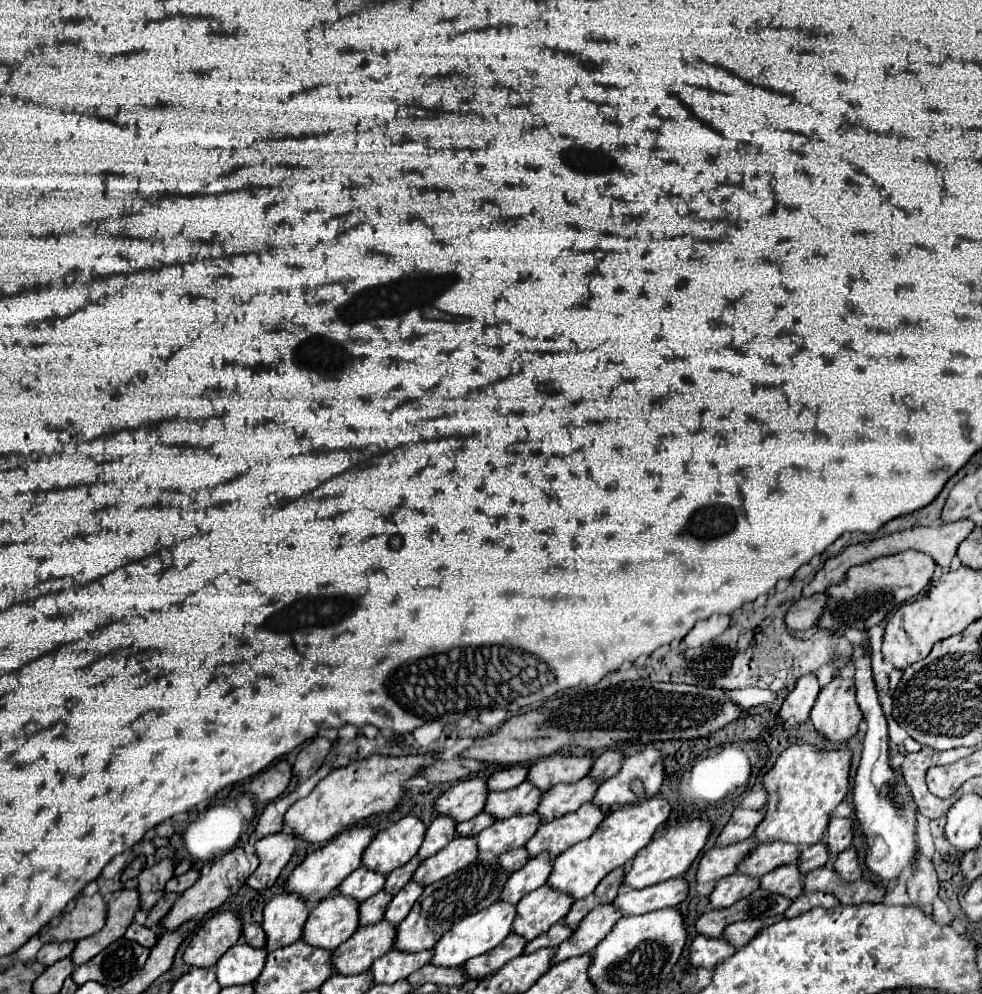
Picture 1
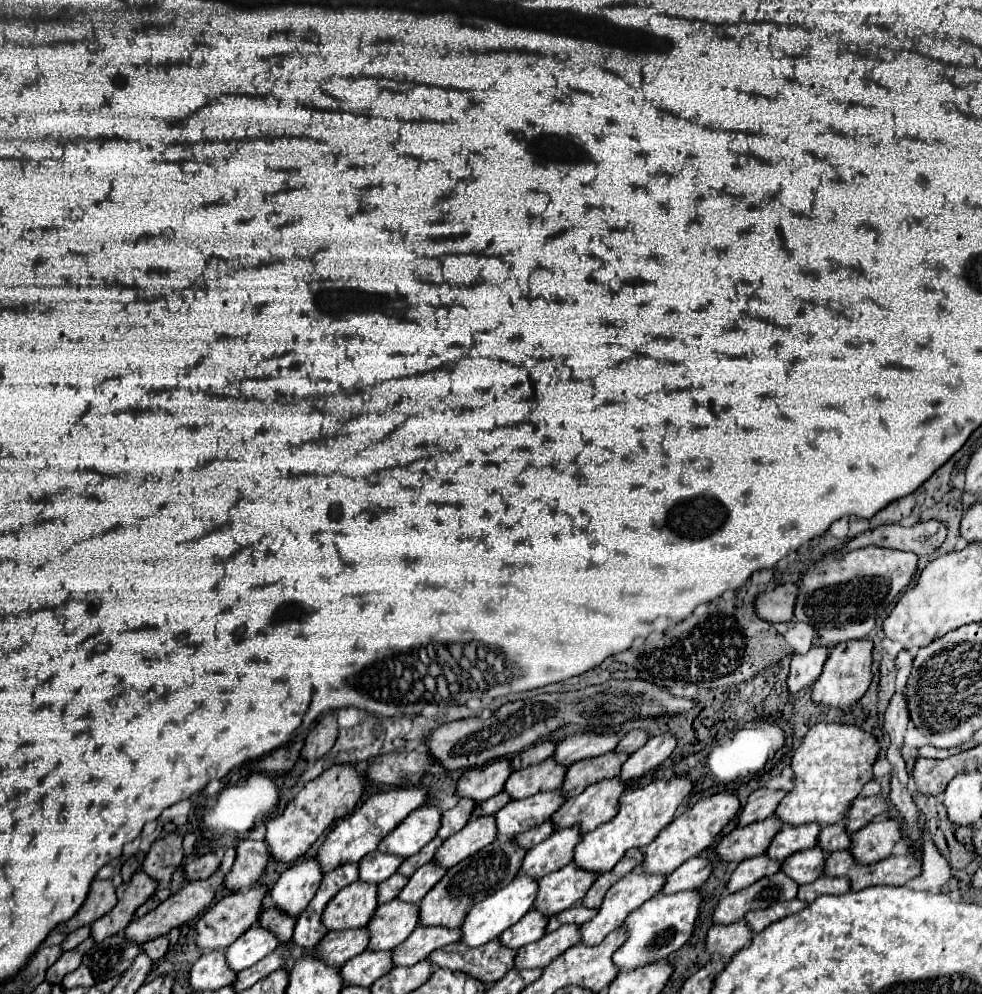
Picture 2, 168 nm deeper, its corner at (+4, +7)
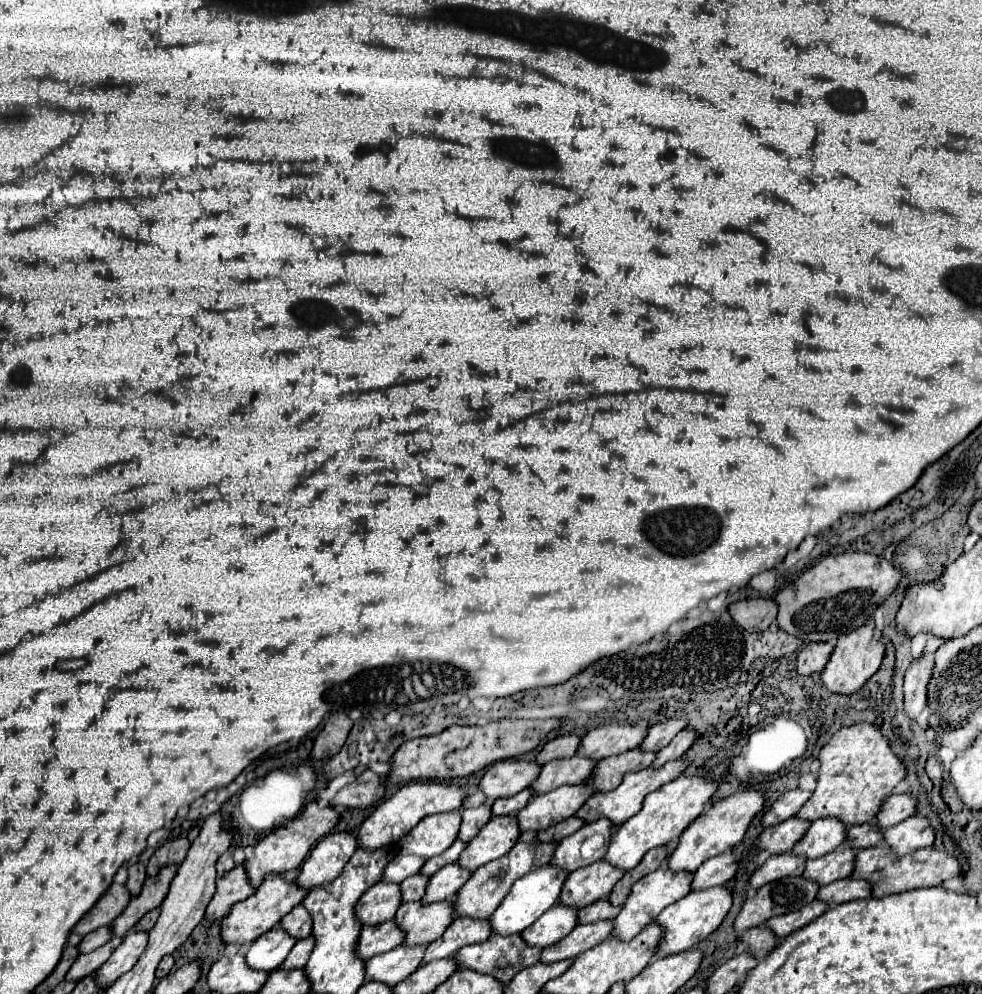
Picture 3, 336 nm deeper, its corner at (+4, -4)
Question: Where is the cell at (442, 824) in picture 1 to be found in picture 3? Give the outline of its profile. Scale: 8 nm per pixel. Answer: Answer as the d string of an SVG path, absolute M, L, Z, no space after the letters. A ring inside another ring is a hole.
M488 801L482 803L482 805L476 807L476 809L464 809L464 813L462 813L462 823L460 823L460 831L458 831L458 839L464 841L464 843L470 841L470 839L480 831L480 827L486 825L488 819L492 817L490 809L492 809L492 805L490 805Z

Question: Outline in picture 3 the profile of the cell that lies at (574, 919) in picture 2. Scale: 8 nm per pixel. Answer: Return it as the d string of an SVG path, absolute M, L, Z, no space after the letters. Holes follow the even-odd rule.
M600 899L600 901L592 903L590 907L584 907L578 911L578 923L614 919L614 915L618 915L618 911L620 911L620 907L612 907L606 899Z

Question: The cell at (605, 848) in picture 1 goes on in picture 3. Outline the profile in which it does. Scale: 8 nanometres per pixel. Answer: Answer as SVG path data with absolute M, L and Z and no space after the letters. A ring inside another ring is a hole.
M684 775L652 791L650 795L646 795L642 809L634 817L630 817L626 823L622 823L620 827L612 831L610 845L602 861L610 863L612 867L620 871L628 871L634 865L638 865L644 853L648 853L650 849L678 841L680 833L700 815L700 811L710 801L714 791L716 791L716 785L712 781L708 779L704 781L702 777L684 777Z

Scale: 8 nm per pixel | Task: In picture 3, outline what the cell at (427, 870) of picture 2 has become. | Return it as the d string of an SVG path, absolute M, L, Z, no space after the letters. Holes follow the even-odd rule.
M456 863L438 869L438 871L430 877L430 881L428 881L428 885L426 885L426 893L424 893L424 897L420 899L420 903L428 905L428 903L446 901L446 899L454 897L454 893L458 891L458 887L462 887L468 877L470 877L470 871L462 871Z

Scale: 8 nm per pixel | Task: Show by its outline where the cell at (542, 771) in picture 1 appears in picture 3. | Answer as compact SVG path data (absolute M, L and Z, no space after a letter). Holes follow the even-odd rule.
M636 723L636 725L604 725L598 729L588 731L580 745L578 745L578 757L586 759L606 759L612 755L620 755L624 751L630 751L642 743L644 735L648 731L648 723Z

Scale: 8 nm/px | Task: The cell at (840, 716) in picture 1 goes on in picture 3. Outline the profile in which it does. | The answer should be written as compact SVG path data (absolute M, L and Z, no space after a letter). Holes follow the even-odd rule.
M874 621L864 623L862 627L838 637L838 643L830 655L826 669L822 671L822 683L830 693L852 695L878 671L884 657L884 645L874 639Z

